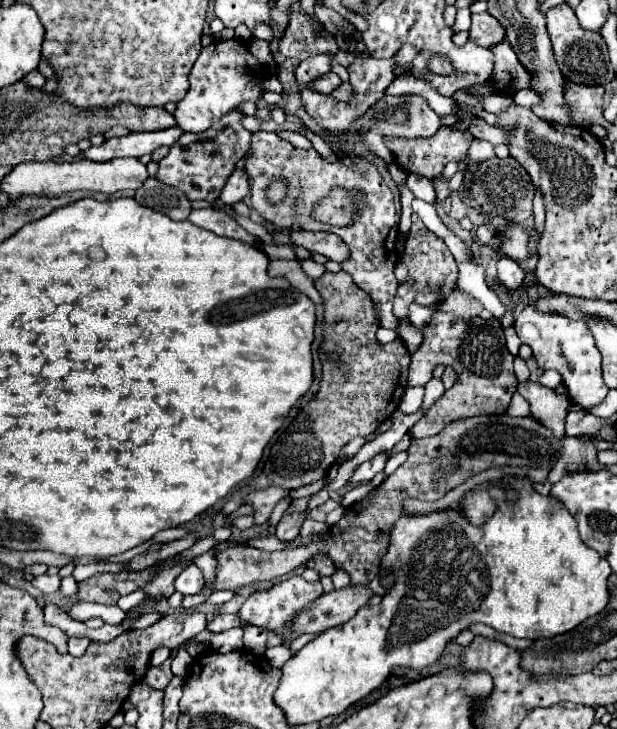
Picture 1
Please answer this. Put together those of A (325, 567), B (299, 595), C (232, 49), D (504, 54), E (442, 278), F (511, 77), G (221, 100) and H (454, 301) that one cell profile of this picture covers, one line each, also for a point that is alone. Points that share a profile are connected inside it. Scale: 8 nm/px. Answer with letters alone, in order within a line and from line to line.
A
B
C G
D F
E
H

